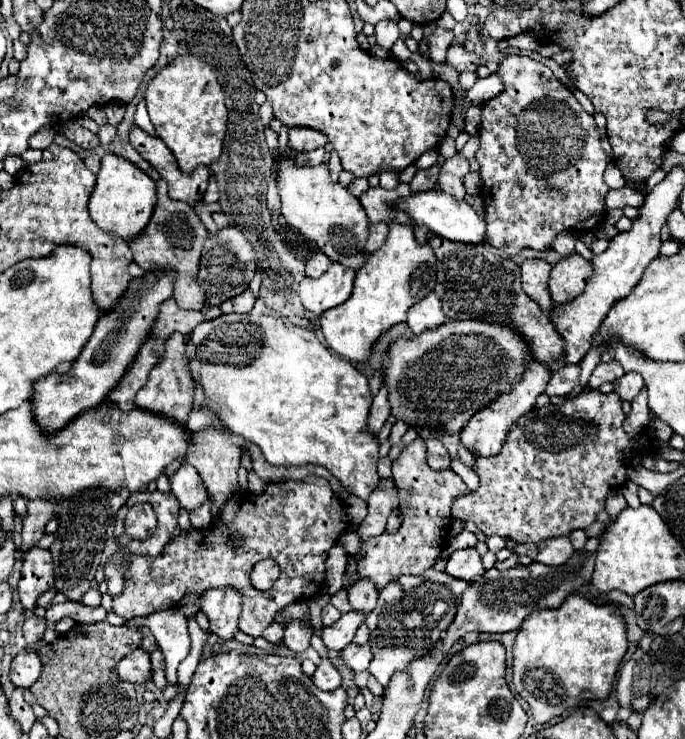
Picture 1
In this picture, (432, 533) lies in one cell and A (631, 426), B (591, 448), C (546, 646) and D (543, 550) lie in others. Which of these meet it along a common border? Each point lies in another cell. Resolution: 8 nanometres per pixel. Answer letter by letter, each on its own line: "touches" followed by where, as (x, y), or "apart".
A: apart
B: touches (454, 502)
C: apart
D: apart

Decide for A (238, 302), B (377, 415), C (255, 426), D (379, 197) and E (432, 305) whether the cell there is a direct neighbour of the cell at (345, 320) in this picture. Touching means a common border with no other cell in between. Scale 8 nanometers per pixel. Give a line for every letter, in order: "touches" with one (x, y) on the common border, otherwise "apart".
A: apart
B: apart
C: touches (344, 358)
D: touches (400, 222)
E: touches (415, 303)

